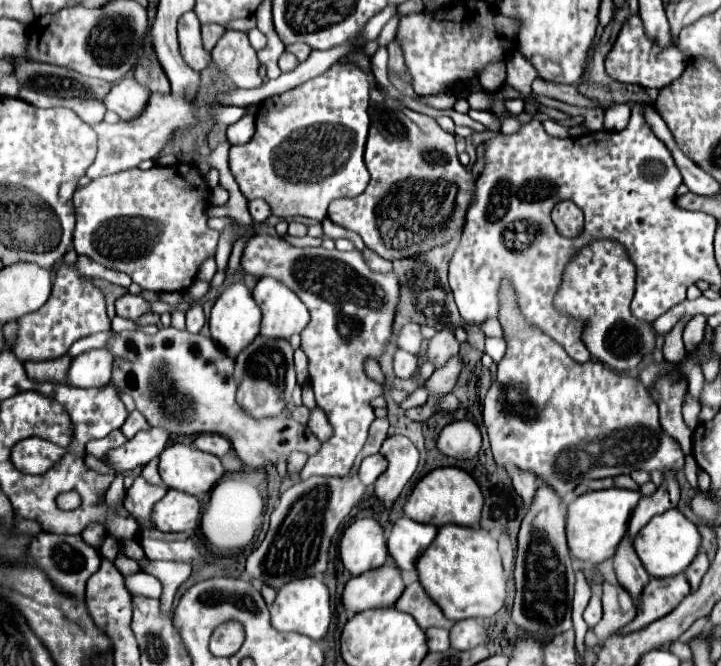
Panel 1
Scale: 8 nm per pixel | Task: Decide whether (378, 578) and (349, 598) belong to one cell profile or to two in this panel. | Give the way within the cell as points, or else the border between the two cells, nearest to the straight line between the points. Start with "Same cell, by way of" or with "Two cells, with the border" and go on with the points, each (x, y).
Same cell, by way of (369, 593)

